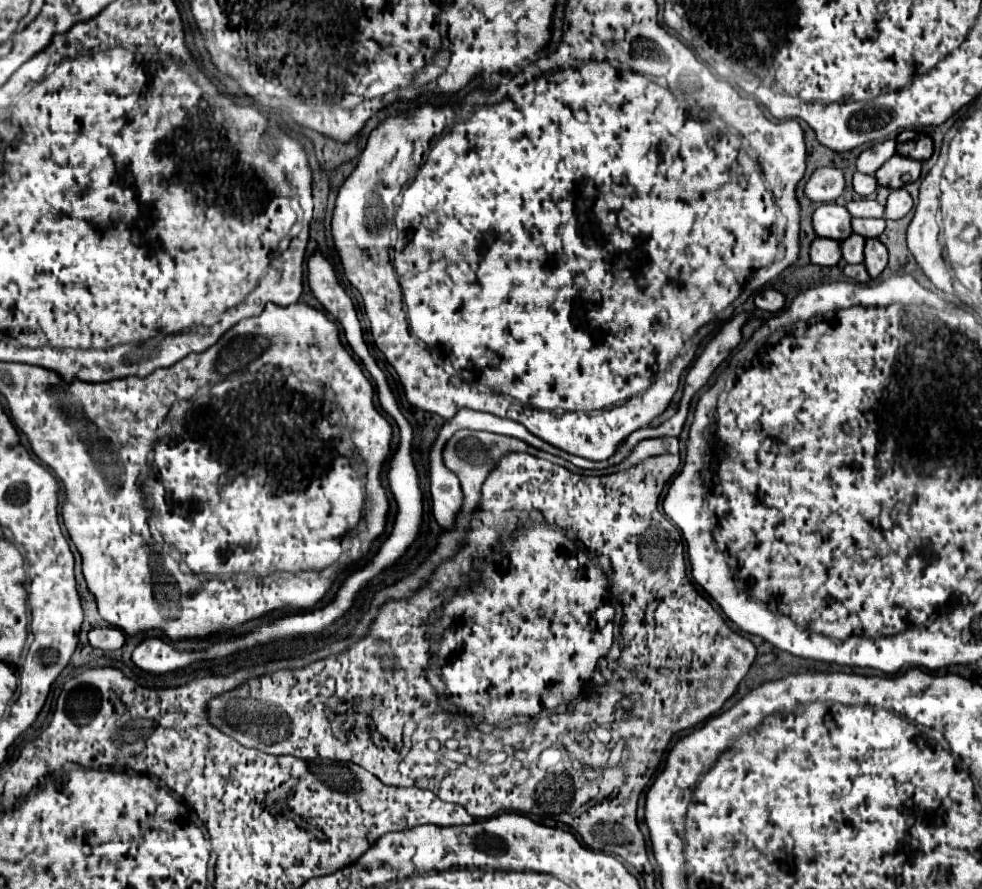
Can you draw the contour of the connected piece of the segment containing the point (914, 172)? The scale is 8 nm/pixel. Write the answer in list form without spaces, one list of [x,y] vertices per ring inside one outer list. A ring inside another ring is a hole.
[[[894,155],[892,159],[888,159],[882,169],[878,169],[878,173],[874,175],[880,187],[888,187],[888,189],[900,189],[908,183],[916,181],[920,177],[920,163]]]

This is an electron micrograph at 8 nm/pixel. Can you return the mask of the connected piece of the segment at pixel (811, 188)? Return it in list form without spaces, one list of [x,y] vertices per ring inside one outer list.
[[[822,167],[812,173],[804,185],[804,195],[810,201],[834,201],[844,191],[844,173],[836,167]]]

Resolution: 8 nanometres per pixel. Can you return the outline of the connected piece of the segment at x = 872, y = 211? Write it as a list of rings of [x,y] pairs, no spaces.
[[[856,199],[846,203],[846,209],[852,217],[882,217],[884,207],[872,199]]]

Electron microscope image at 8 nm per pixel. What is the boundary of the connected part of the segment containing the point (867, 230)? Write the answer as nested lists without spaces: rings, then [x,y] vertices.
[[[852,219],[854,233],[862,237],[878,237],[884,231],[884,219]]]

